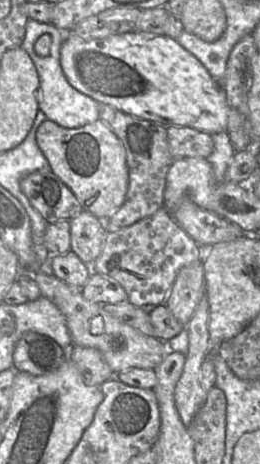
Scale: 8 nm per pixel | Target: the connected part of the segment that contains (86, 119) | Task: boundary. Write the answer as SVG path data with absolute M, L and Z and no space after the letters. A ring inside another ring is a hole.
M29 19L26 24L26 31L21 48L24 49L32 59L39 76L38 104L46 118L67 129L80 128L100 119L99 103L93 98L79 92L67 81L60 65L60 48L62 43L69 36L68 30L58 29L51 23L41 23ZM48 34L51 36L49 54L39 56L34 51L37 39Z

